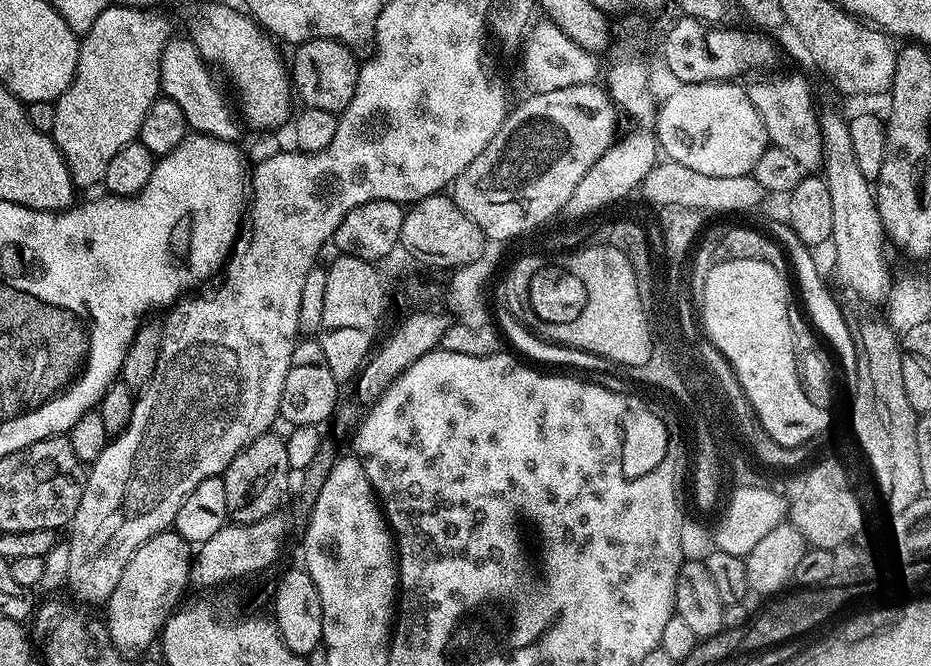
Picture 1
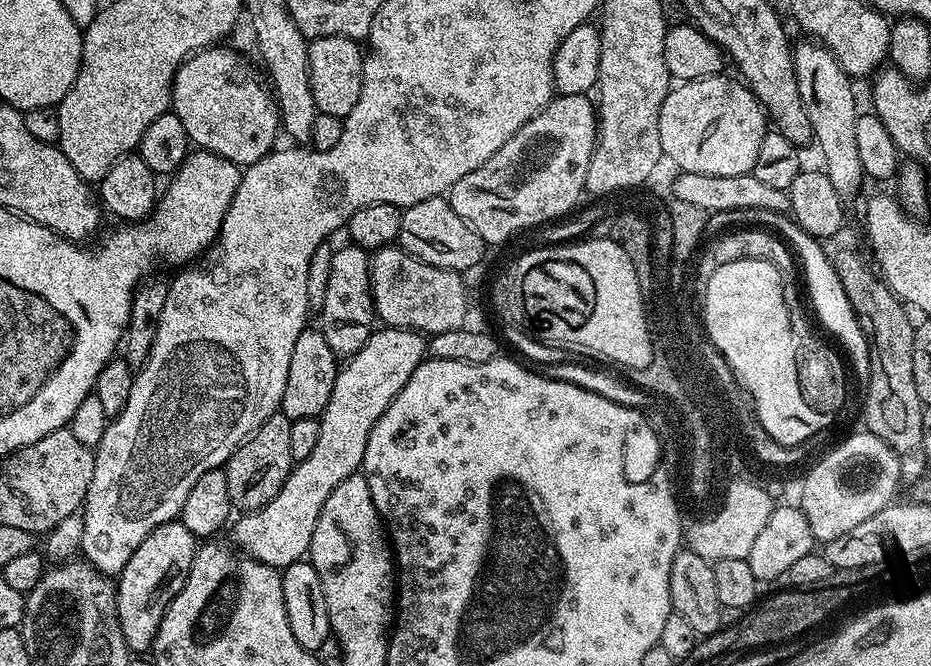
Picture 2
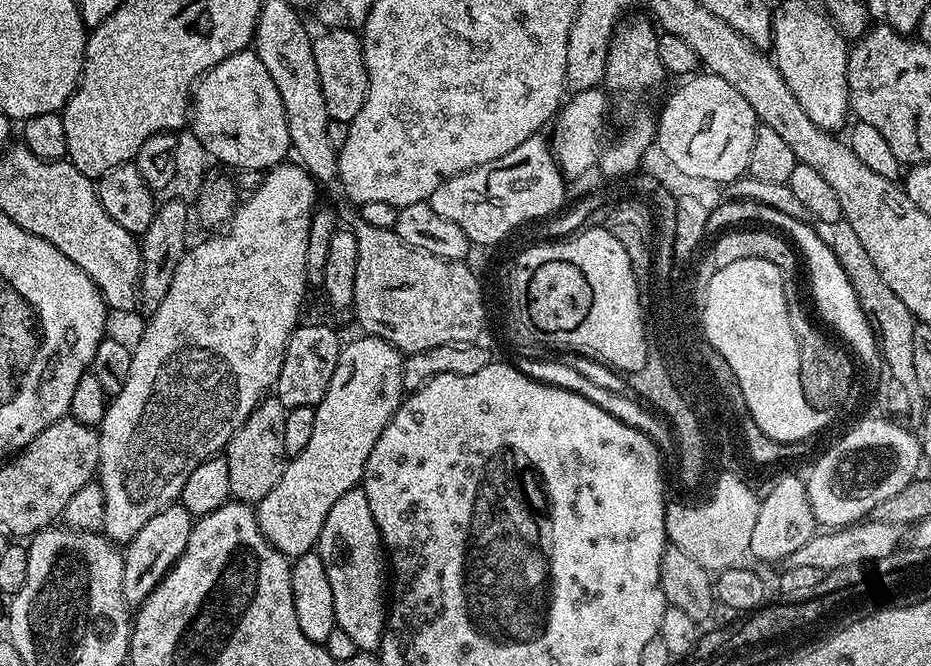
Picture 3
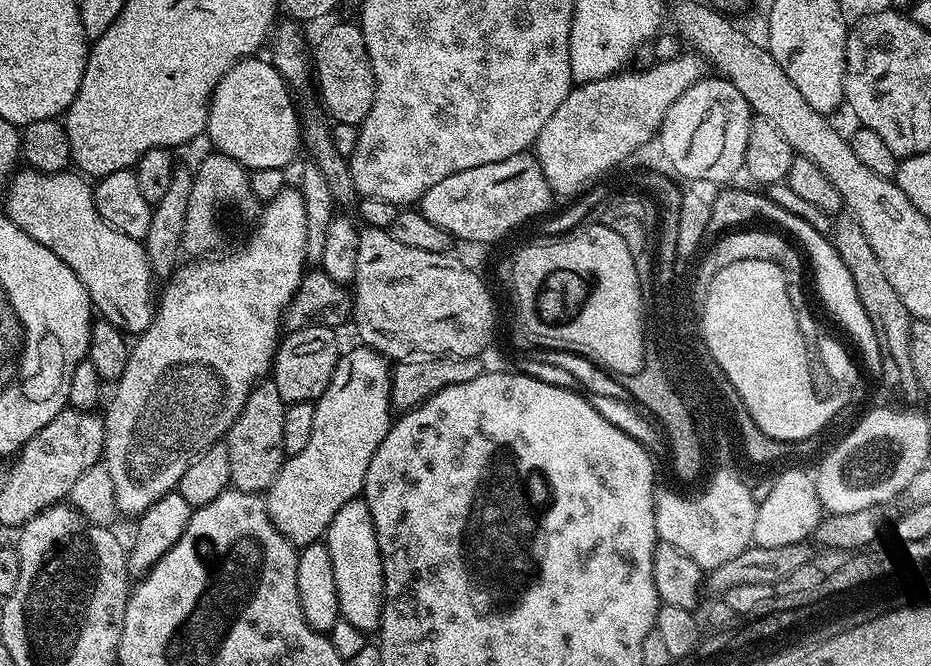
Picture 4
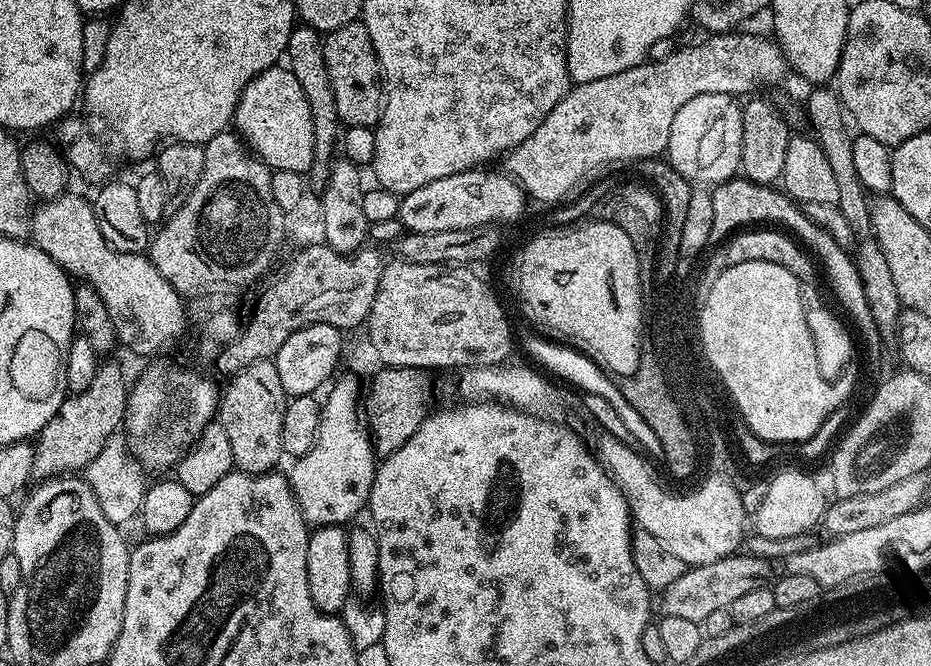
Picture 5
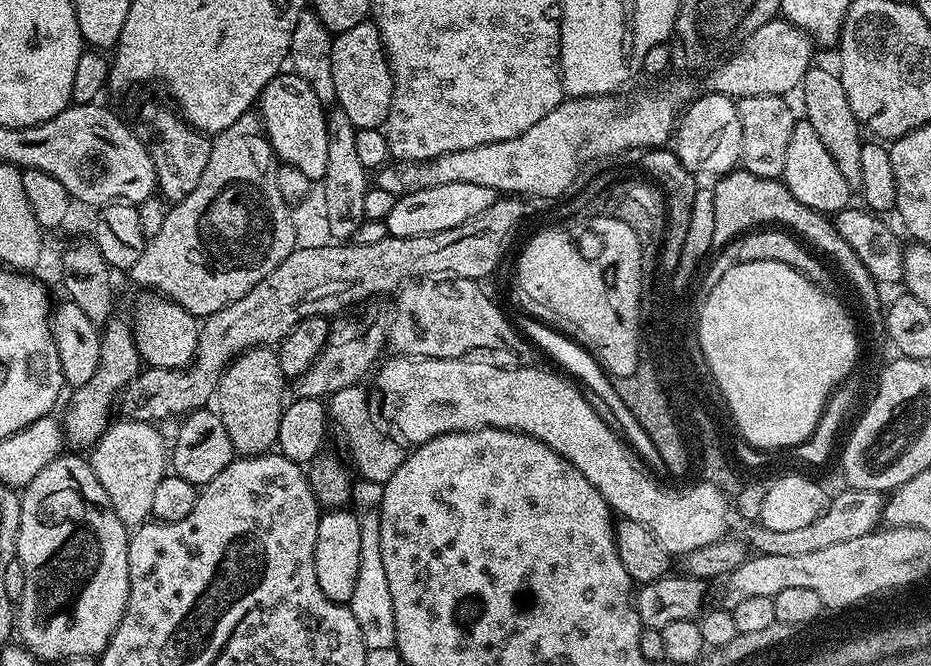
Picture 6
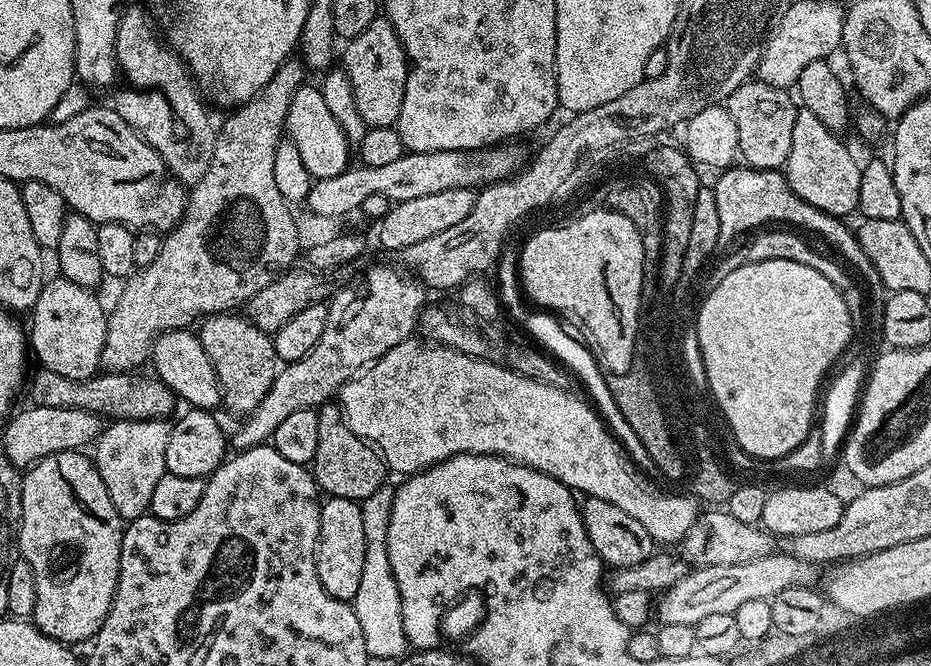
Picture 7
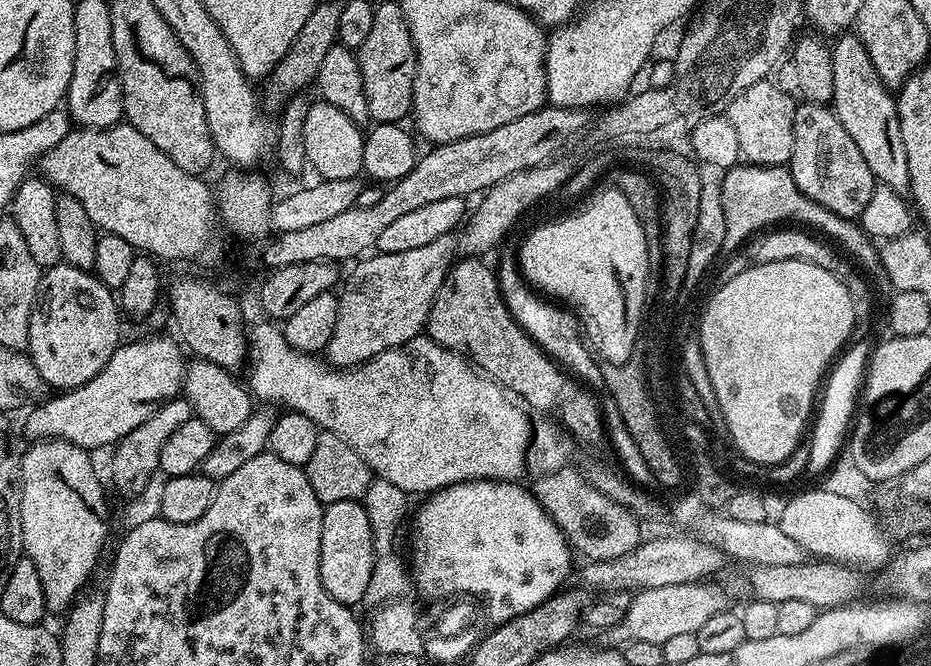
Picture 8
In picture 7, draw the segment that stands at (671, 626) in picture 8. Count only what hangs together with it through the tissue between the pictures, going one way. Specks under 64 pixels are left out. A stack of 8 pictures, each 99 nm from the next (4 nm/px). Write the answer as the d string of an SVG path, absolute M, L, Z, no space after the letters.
M776 550L770 556L750 562L697 567L659 597L661 600L658 600L658 620L660 624L678 623L681 626L687 624L695 626L710 614L736 612L738 606L754 598L771 600L772 597L782 594L782 590L815 585L816 572L818 572L817 565L789 556L782 550Z

